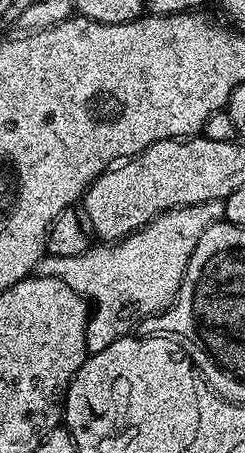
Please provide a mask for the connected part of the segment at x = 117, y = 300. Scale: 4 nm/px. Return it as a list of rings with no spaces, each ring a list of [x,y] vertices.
[[[223,200],[181,206],[156,216],[126,238],[113,244],[95,245],[80,256],[46,254],[35,264],[34,274],[64,280],[68,288],[92,303],[92,316],[86,325],[86,349],[90,354],[99,354],[108,344],[127,337],[143,320],[162,313],[173,303],[188,264],[195,261],[194,249],[203,245],[206,229],[225,217]]]

